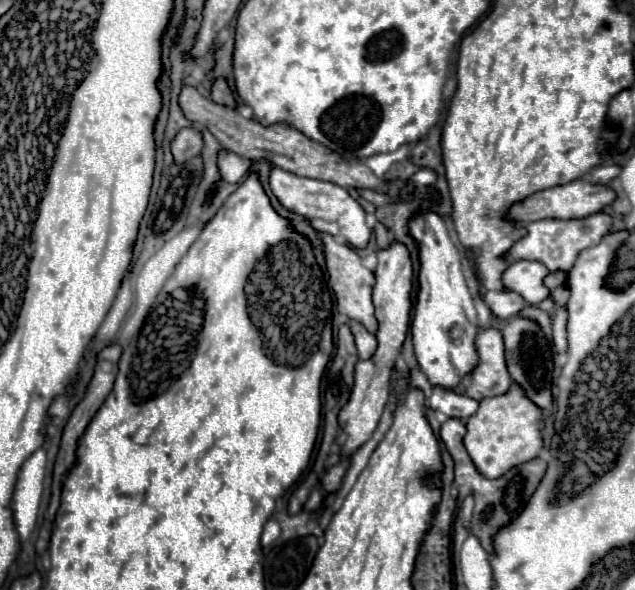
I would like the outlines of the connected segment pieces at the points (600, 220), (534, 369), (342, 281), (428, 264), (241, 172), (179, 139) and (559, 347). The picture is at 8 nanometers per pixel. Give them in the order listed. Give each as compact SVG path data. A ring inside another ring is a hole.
M596 213L586 219L570 219L570 221L556 221L556 219L544 219L544 221L532 221L524 225L528 231L520 241L504 253L506 261L520 261L520 259L530 259L530 261L540 261L546 265L550 271L568 271L572 269L576 257L580 251L596 245L610 229L612 229L612 219L606 213Z
M514 317L512 321L508 321L502 329L504 335L504 347L506 347L506 365L508 365L508 373L512 377L512 383L520 385L520 389L524 391L524 395L544 413L552 411L552 349L550 343L546 341L546 337L542 335L540 327L530 321L530 319L522 319L522 317Z
M322 233L324 247L326 247L326 259L328 259L328 275L330 275L330 285L336 297L336 307L342 315L348 319L364 325L370 333L376 333L378 321L374 317L374 303L372 303L372 287L374 287L374 273L362 265L362 259L358 253L348 247L346 243L336 241L332 235Z
M434 211L420 213L416 219L410 221L410 233L420 245L420 289L416 295L412 319L414 353L432 385L452 389L464 375L468 375L476 367L478 361L474 337L480 329L474 301L462 275L458 247L452 241L444 219Z
M220 151L218 155L218 169L224 181L228 183L238 183L242 177L246 177L250 173L250 159L238 157L236 153L230 151Z
M186 127L172 141L174 159L178 163L184 163L188 161L188 157L196 157L202 151L202 145L204 145L202 131L198 127Z
M554 309L552 313L552 347L556 353L566 353L566 309Z

